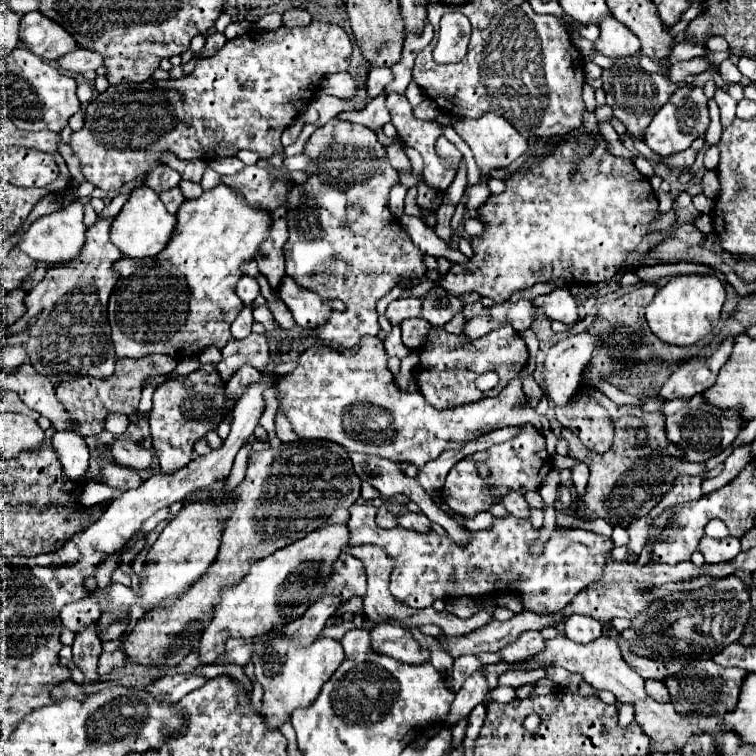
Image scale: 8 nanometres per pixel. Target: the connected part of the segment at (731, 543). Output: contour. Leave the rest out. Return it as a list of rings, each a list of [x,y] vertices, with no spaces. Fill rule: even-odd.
[[[703,536],[699,542],[699,552],[703,554],[707,564],[719,564],[719,562],[733,560],[741,552],[741,546],[739,546],[739,540],[733,536],[723,540]]]

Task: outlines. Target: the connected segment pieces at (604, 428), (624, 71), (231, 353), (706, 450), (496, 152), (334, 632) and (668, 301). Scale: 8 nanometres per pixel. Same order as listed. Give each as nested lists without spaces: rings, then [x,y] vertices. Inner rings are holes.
[[[579,396],[563,408],[555,408],[555,416],[565,428],[573,430],[589,450],[603,454],[611,448],[615,426],[609,412],[597,402]]]
[[[639,54],[631,58],[613,58],[613,66],[605,68],[601,74],[607,104],[613,108],[617,120],[621,120],[629,134],[643,138],[643,130],[649,126],[651,118],[667,104],[667,98],[679,90],[683,84],[673,84],[667,76],[651,76],[639,64]]]
[[[252,333],[243,340],[229,342],[221,352],[223,360],[215,366],[221,380],[229,382],[231,376],[243,365],[251,365],[260,372],[266,370],[269,362],[267,339],[262,334]]]
[[[693,396],[691,400],[671,400],[665,402],[661,408],[665,416],[665,432],[671,444],[683,450],[683,458],[689,462],[707,462],[715,456],[719,456],[727,446],[733,444],[733,440],[739,434],[741,416],[715,408],[703,400],[703,396]]]
[[[485,114],[483,118],[459,118],[453,122],[453,130],[469,144],[469,148],[473,150],[475,162],[481,168],[481,172],[485,174],[485,178],[489,178],[489,172],[493,168],[507,168],[511,164],[515,164],[523,154],[527,154],[527,140],[503,118],[497,114]]]
[[[344,622],[338,626],[333,625],[330,627],[325,627],[321,631],[320,636],[340,640],[346,634],[346,632],[353,628],[353,626],[355,626],[353,622]]]
[[[681,274],[673,276],[647,306],[647,324],[667,344],[691,346],[697,344],[717,328],[721,308],[725,302],[725,286],[717,276],[705,274]]]

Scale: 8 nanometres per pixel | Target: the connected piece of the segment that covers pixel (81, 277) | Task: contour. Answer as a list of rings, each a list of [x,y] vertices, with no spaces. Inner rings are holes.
[[[99,218],[97,224],[87,230],[87,240],[77,260],[63,266],[49,266],[45,278],[27,294],[25,314],[9,330],[11,334],[29,334],[23,346],[27,346],[31,366],[35,366],[39,374],[49,376],[53,386],[77,376],[111,378],[115,370],[117,354],[107,322],[107,302],[117,282],[117,272],[111,270],[111,266],[123,258],[123,254],[109,240],[111,222],[113,218]],[[31,318],[35,318],[33,324]]]

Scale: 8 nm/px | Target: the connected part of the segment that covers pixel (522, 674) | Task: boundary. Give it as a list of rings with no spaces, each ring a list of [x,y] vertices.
[[[542,668],[540,670],[515,670],[515,672],[509,672],[509,674],[503,674],[499,678],[499,684],[509,684],[513,688],[519,688],[527,682],[537,682],[541,680],[546,674],[546,669]]]

